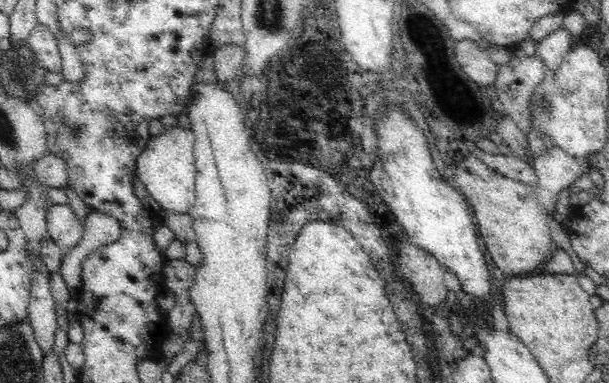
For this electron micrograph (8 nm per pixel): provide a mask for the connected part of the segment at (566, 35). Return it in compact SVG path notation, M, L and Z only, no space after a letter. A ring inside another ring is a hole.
M563 25L548 33L535 45L535 53L544 62L546 72L556 71L562 63L564 55L571 50L571 35Z

